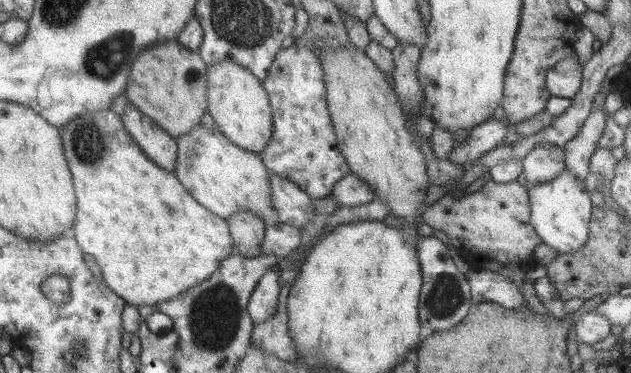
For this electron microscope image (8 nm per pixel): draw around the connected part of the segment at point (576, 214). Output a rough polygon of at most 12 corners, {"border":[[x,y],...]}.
{"border":[[564,168],[528,186],[529,222],[555,254],[580,250],[593,206]]}

